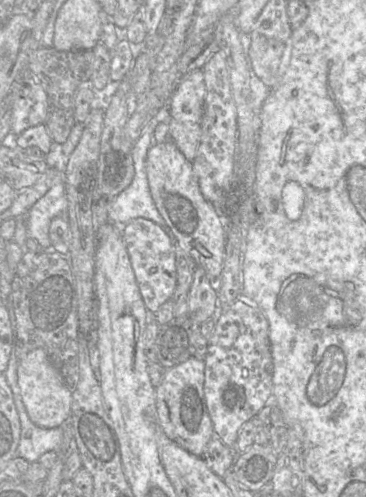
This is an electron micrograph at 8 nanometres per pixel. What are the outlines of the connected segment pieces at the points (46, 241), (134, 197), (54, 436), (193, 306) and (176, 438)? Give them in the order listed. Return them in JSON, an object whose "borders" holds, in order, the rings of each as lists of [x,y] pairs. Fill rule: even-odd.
{"borders":[[[[64,181],[55,183],[27,212],[28,238],[36,240],[43,250],[52,250],[49,227],[53,218],[65,217],[68,202]]],[[[170,102],[166,103],[164,106],[162,106],[156,115],[148,122],[148,124],[145,126],[143,133],[138,138],[138,140],[133,144],[132,148],[132,159],[133,159],[133,165],[134,165],[134,176],[132,179],[132,182],[130,185],[124,189],[111,203],[109,210],[108,210],[108,220],[109,222],[118,225],[118,226],[124,226],[131,220],[135,218],[146,218],[157,225],[159,225],[163,231],[168,235],[172,245],[178,245],[178,240],[169,228],[169,226],[166,224],[165,220],[157,210],[157,207],[154,203],[154,200],[151,196],[147,173],[146,173],[146,157],[147,152],[154,143],[154,130],[156,126],[161,123],[167,123],[170,122]]],[[[14,345],[4,376],[12,390],[15,407],[21,425],[21,434],[16,450],[16,456],[24,458],[29,463],[34,463],[38,461],[42,454],[59,449],[63,439],[63,428],[62,426],[42,428],[30,420],[22,401],[18,384],[18,365],[19,361],[16,358]]],[[[196,265],[193,281],[188,291],[188,316],[201,325],[213,316],[216,308],[217,292],[202,267]]],[[[191,358],[166,369],[163,380],[155,388],[157,421],[169,439],[195,456],[202,456],[215,436],[204,397],[204,360]]]]}

